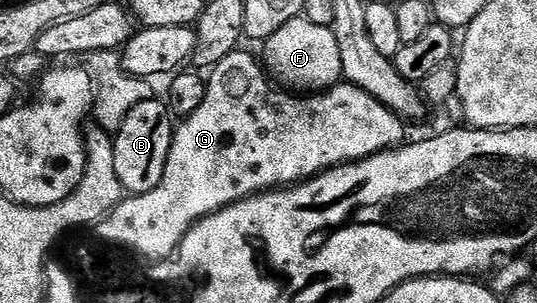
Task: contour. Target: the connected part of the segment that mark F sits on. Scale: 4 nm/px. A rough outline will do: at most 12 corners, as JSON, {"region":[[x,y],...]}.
{"region":[[300,16],[262,43],[262,65],[288,91],[340,85],[330,26]]}

